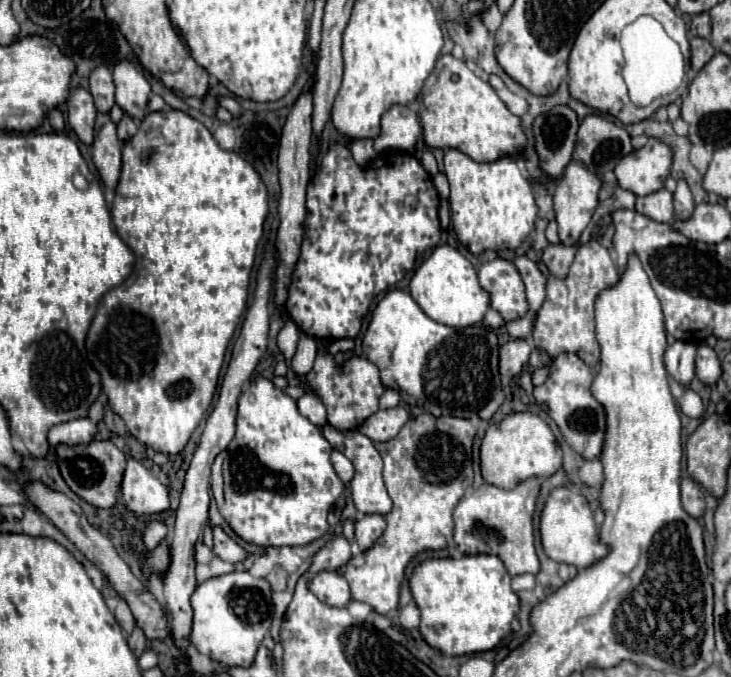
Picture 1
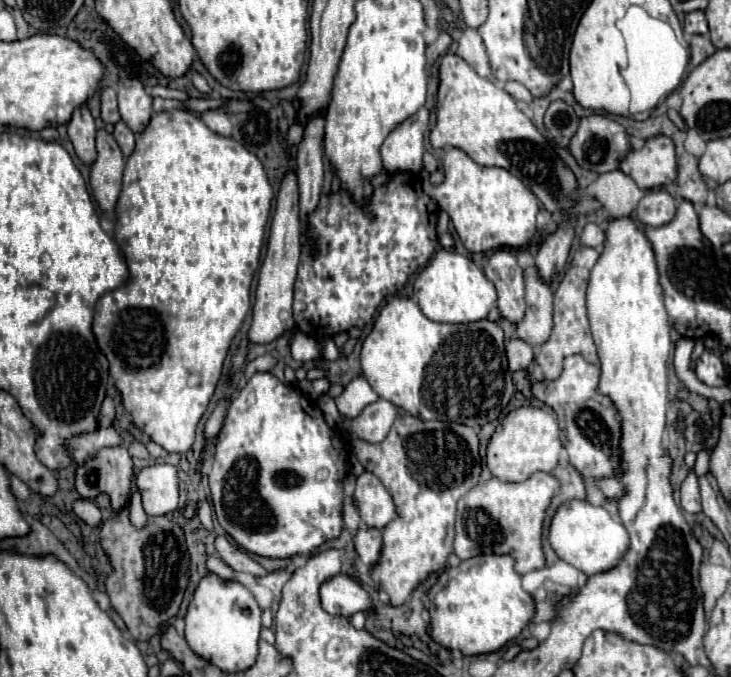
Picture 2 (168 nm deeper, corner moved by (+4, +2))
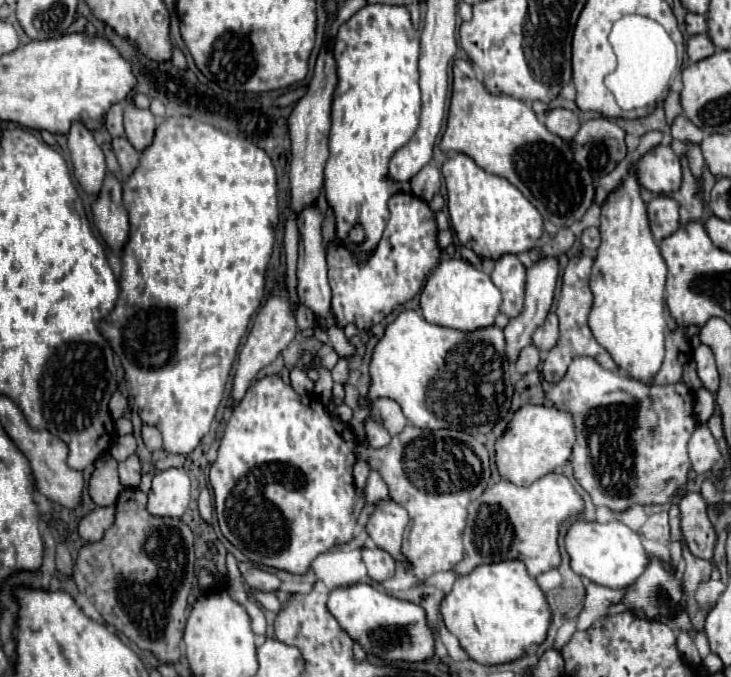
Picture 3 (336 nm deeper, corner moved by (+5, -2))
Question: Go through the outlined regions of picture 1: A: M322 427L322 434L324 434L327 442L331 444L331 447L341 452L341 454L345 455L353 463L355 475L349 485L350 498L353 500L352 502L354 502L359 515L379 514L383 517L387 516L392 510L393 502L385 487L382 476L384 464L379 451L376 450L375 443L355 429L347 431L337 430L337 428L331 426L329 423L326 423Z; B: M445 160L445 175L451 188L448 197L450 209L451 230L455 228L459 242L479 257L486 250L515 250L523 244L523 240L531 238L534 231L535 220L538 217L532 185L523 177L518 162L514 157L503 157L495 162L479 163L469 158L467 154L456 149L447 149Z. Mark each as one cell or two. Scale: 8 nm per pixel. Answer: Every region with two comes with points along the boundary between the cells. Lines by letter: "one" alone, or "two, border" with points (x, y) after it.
A: one
B: one

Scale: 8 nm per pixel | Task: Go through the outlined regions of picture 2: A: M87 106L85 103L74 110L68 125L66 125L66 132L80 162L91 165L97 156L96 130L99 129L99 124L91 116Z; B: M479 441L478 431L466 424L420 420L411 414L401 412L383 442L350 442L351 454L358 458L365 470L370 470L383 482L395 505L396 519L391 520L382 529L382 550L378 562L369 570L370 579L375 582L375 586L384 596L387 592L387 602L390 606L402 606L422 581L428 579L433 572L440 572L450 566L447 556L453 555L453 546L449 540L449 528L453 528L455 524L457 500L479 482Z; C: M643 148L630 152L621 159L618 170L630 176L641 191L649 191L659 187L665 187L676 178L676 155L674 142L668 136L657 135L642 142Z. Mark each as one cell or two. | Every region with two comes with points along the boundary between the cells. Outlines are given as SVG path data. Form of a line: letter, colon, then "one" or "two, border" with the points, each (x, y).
A: one
B: one
C: one

